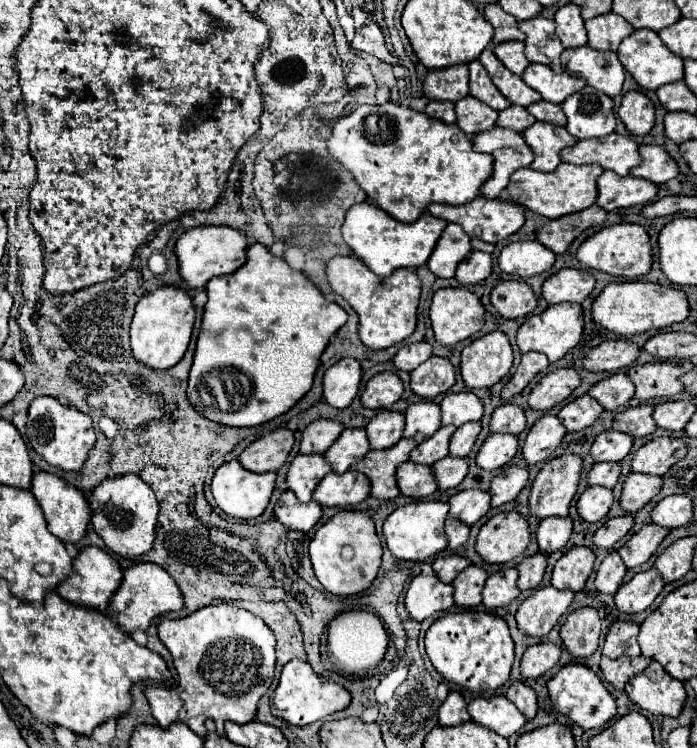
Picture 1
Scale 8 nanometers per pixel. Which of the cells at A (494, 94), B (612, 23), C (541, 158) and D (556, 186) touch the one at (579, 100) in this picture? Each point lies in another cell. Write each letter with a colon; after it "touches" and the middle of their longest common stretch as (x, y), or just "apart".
A: apart
B: apart
C: touches (570, 133)
D: apart

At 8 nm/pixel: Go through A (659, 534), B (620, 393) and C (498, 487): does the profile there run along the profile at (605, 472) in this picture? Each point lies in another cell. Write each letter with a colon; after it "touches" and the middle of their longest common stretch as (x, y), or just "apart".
A: apart
B: apart
C: apart

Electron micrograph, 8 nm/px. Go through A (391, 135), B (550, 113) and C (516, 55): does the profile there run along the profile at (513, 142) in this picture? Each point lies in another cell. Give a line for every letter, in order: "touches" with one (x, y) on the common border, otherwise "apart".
A: touches (485, 153)
B: apart
C: apart

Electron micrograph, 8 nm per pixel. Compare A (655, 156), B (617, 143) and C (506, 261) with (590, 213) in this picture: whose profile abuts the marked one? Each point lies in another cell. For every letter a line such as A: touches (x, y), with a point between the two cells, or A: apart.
A: apart
B: apart
C: touches (546, 247)

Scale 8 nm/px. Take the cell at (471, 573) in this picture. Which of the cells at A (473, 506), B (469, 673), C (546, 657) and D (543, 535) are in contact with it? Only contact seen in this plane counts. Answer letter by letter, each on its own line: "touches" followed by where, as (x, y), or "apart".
A: apart
B: touches (471, 608)
C: apart
D: apart

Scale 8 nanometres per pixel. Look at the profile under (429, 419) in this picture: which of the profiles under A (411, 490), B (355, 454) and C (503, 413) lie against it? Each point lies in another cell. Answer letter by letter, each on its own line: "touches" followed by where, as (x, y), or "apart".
A: apart
B: apart
C: apart

